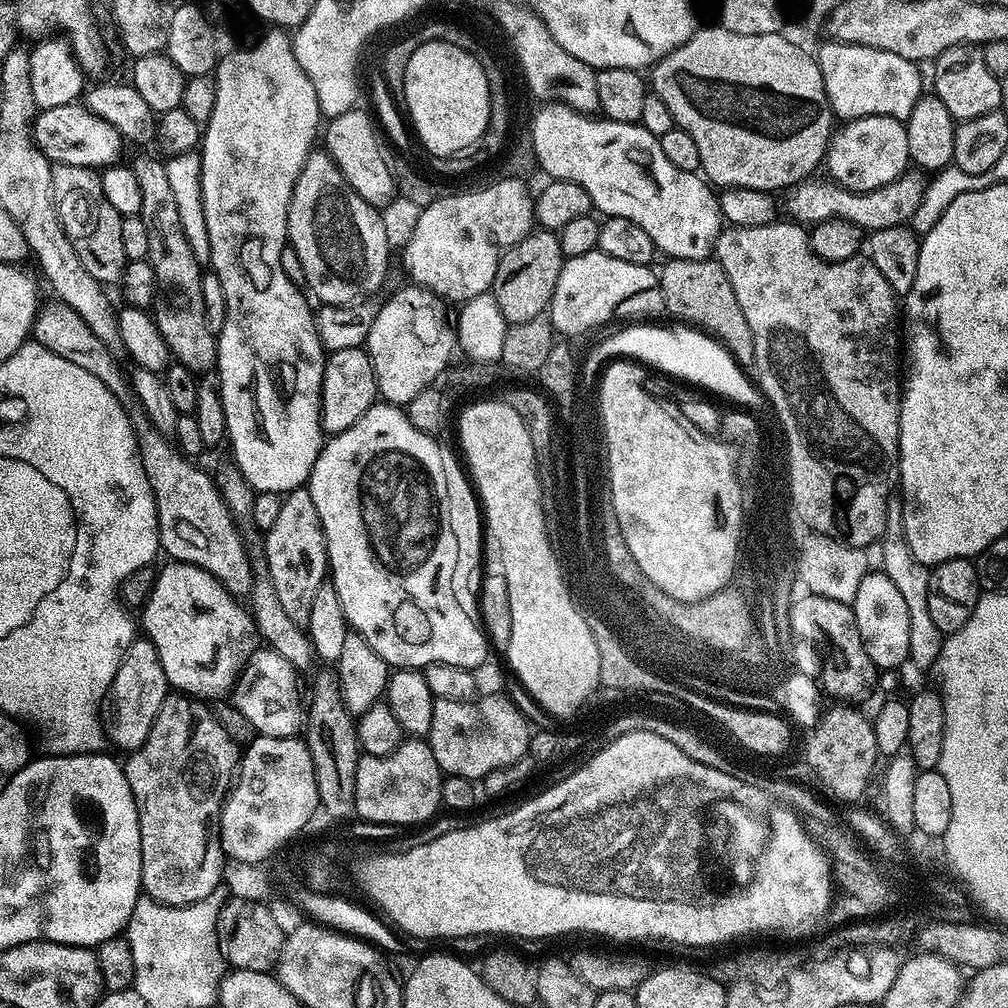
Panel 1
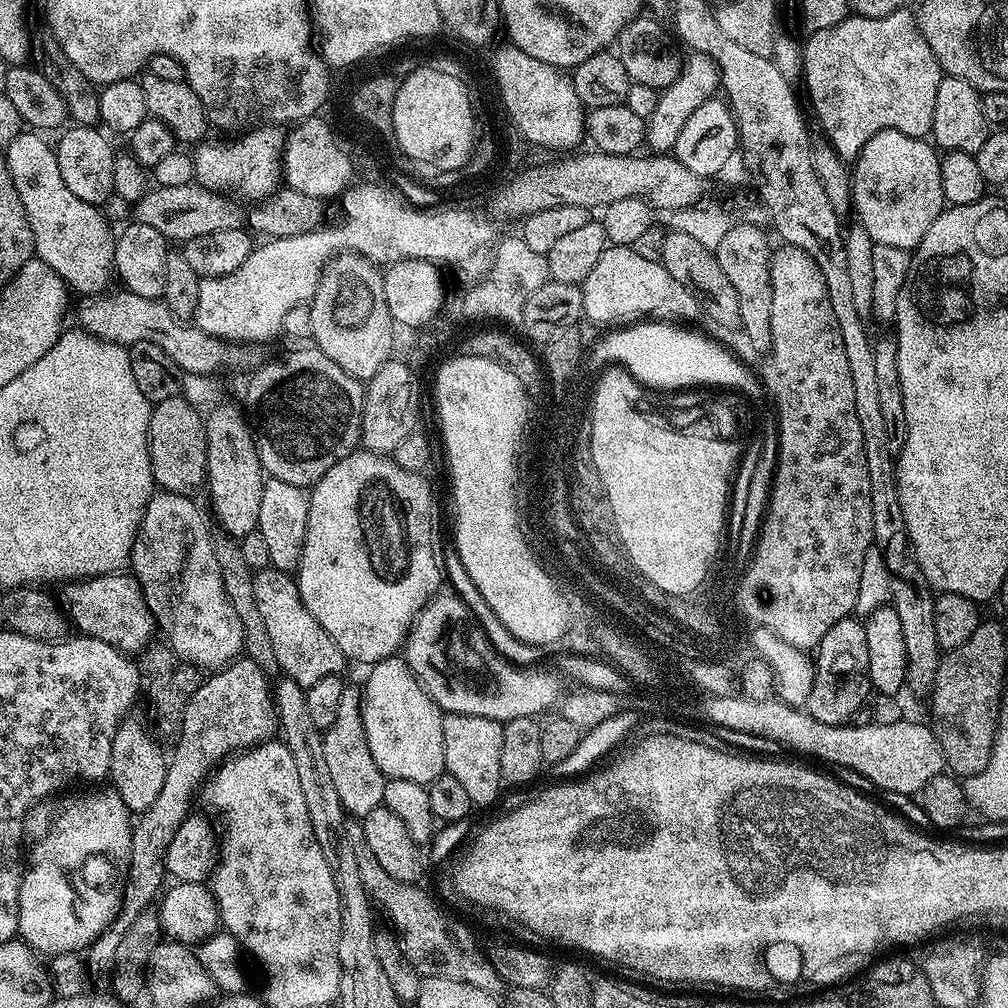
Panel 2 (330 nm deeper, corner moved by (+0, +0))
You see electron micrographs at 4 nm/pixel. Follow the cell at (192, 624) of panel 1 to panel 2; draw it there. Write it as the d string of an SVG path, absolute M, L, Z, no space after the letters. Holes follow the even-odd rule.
M131 574L94 576L67 585L66 612L77 633L93 636L125 654L143 653L153 643L154 617L140 583Z

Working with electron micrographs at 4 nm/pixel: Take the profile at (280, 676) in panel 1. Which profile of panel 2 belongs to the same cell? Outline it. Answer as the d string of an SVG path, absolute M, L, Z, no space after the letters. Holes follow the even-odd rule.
M163 490L157 491L148 499L140 529L136 531L136 540L132 543L130 572L144 591L155 623L164 624L164 632L168 635L167 647L174 649L195 668L219 670L227 668L244 651L242 622L238 622L238 613L234 606L230 606L226 590L222 590L222 570L218 570L218 561L214 559L214 549L211 548L208 537L209 521L204 520L194 501L192 496Z

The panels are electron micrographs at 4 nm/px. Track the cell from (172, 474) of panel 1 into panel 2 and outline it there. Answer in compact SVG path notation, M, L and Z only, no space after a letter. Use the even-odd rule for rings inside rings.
M267 566L253 575L252 582L258 614L262 614L266 634L270 634L274 658L278 658L280 672L305 690L314 686L318 678L337 675L341 671L339 668L346 664L346 657L336 649L336 644L328 637L326 630L318 626L310 610L306 610L295 579L289 573Z

